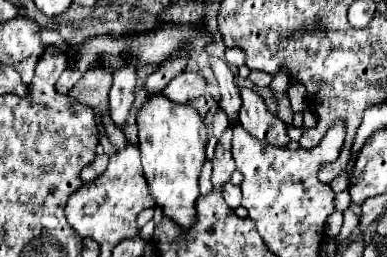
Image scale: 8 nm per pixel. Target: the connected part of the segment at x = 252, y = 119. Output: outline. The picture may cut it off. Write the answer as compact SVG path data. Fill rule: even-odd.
M242 88L240 98L242 98L240 124L244 126L244 130L248 130L254 138L264 140L272 146L282 148L290 142L286 134L286 124L266 108L260 94L256 94L250 88Z

